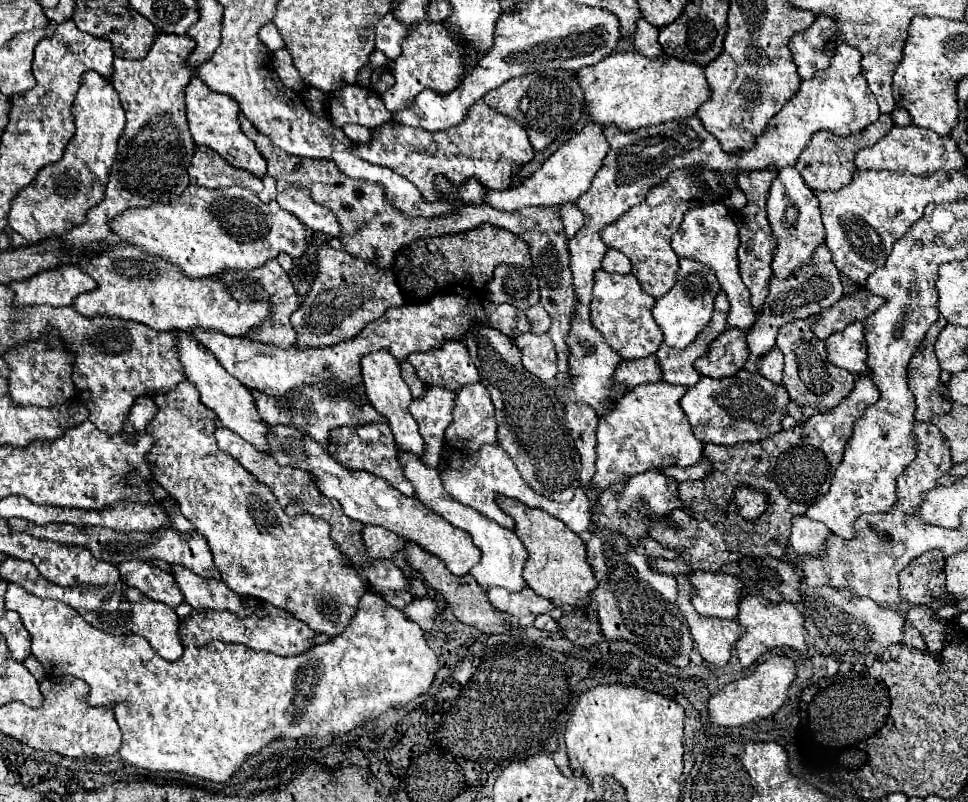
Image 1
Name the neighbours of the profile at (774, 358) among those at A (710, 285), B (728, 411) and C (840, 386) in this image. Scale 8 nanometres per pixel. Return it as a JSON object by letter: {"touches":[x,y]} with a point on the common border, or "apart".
{"A":"apart","B":{"touches":[769,379]},"C":{"touches":[783,362]}}

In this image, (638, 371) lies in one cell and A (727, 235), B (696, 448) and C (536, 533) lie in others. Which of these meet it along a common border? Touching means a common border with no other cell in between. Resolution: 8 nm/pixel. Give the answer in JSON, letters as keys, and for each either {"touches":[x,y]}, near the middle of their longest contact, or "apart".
{"A":"apart","B":{"touches":[645,383]},"C":"apart"}

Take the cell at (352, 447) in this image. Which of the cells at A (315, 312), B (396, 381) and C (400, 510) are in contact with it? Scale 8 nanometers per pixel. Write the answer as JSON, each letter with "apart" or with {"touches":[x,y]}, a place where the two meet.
{"A":"apart","B":{"touches":[393,438]},"C":{"touches":[365,471]}}

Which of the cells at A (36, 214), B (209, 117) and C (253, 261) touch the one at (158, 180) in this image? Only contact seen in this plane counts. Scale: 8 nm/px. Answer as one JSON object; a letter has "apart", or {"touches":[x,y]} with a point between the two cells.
{"A":{"touches":[112,161]},"B":{"touches":[186,113]},"C":{"touches":[147,207]}}

